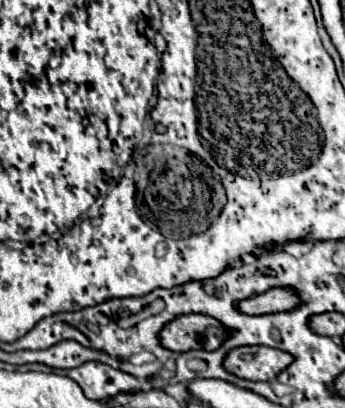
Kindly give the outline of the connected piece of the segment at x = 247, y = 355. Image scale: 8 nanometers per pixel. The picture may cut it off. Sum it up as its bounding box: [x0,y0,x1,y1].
[226,347,294,381]

